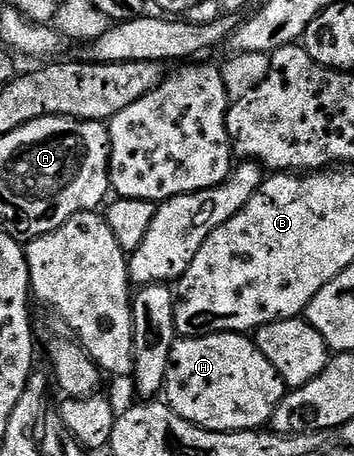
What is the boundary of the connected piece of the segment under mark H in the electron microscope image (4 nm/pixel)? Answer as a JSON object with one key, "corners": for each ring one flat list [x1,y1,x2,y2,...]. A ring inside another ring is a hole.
{"corners":[[241,333,178,337,170,352,164,386,165,404,176,411,180,419,188,419,188,423,201,429,217,433,261,430,269,426,270,417,287,392,276,367,264,359,249,336]]}

